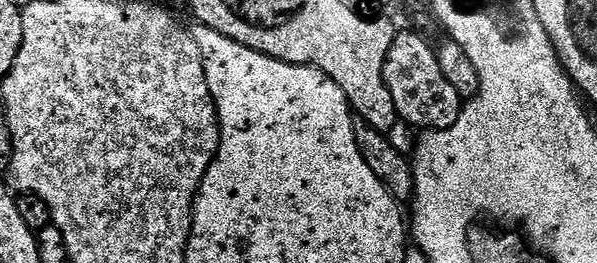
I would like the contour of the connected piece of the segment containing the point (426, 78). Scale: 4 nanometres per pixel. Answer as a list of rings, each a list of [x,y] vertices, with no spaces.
[[[400,29],[384,62],[384,84],[390,89],[390,97],[394,97],[397,116],[424,131],[450,129],[450,125],[458,121],[462,106],[462,96],[450,81],[446,81],[436,52],[437,48],[431,47],[418,32]]]

